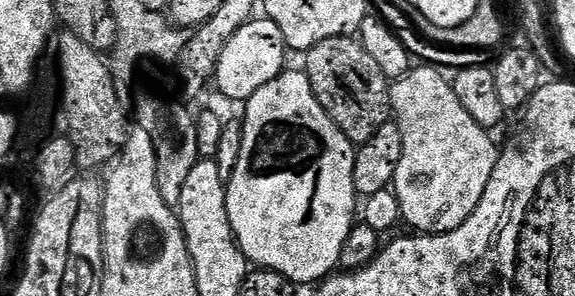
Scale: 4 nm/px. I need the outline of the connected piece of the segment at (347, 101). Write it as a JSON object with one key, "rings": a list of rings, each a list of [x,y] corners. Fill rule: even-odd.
{"rings":[[[353,35],[328,38],[305,53],[304,71],[310,79],[312,90],[324,106],[324,110],[336,122],[336,126],[350,139],[351,144],[361,146],[368,142],[392,116],[390,106],[391,81],[386,79],[384,70],[364,50],[361,39]]]}

